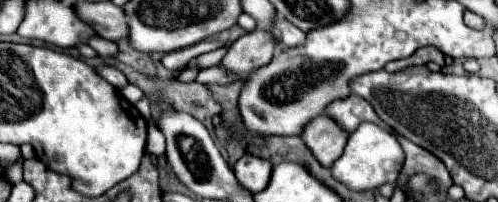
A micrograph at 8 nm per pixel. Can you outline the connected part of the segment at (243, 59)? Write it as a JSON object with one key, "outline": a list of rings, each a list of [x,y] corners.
{"outline":[[[254,29],[252,33],[242,35],[228,47],[228,53],[220,65],[244,79],[250,71],[268,65],[276,49],[278,43],[272,31]]]}

